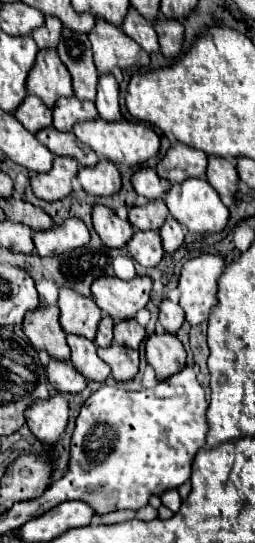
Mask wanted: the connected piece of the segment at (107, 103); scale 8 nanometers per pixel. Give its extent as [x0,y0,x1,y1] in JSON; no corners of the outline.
[96,75,120,121]

